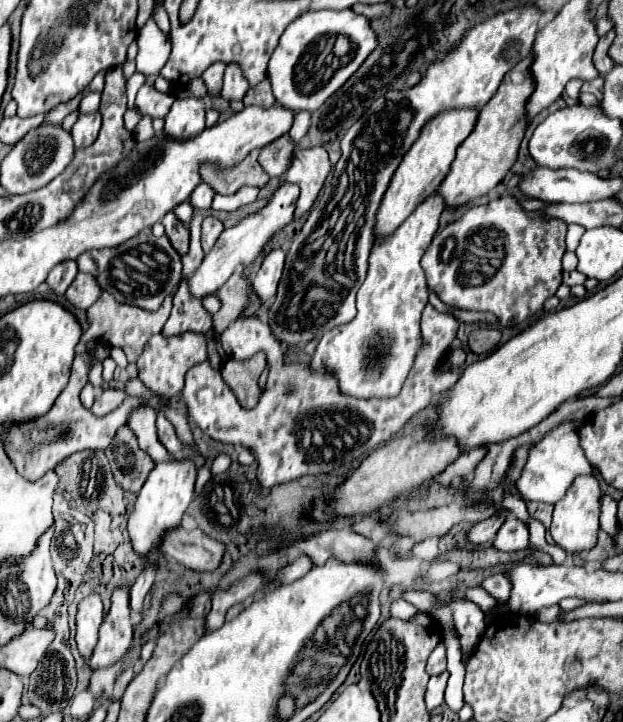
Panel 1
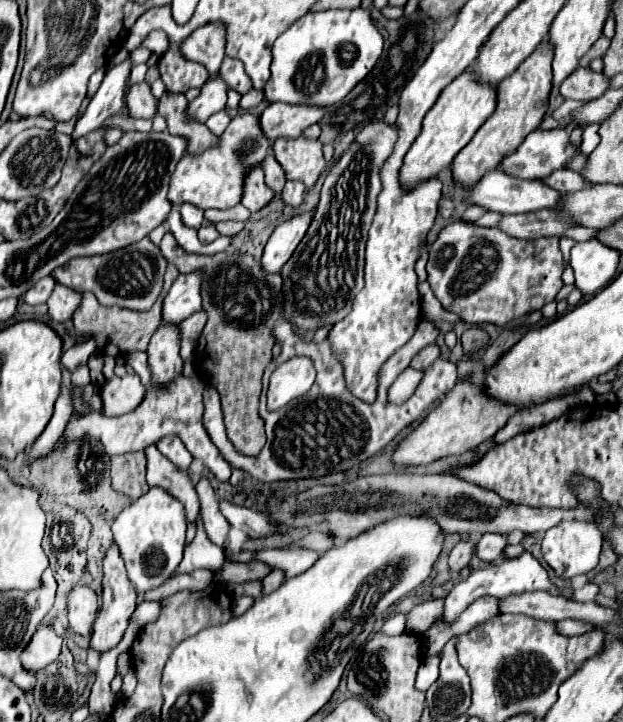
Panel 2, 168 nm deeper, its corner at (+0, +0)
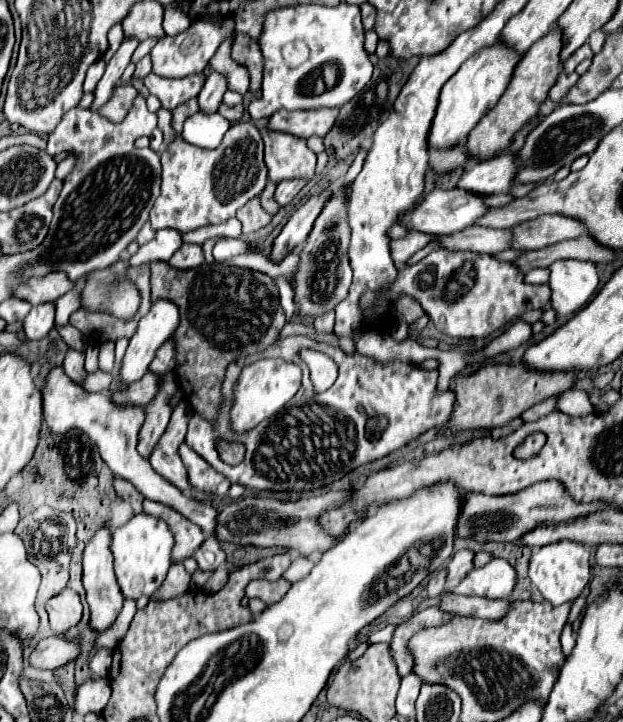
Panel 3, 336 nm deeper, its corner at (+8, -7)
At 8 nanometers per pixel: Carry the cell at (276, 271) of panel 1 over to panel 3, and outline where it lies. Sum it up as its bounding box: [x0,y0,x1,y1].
[268,189,332,263]

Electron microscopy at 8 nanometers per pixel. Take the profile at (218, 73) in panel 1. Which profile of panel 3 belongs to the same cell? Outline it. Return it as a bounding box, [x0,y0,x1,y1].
[150,17,234,77]

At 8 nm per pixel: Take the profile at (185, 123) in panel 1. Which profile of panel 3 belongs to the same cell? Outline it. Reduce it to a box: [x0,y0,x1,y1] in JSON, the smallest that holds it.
[198,73,226,113]

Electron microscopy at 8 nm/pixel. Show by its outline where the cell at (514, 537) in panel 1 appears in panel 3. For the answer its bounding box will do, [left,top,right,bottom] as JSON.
[446,549,474,589]

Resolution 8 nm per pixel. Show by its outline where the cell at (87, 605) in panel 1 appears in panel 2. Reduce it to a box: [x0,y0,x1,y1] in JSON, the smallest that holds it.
[68,584,98,636]

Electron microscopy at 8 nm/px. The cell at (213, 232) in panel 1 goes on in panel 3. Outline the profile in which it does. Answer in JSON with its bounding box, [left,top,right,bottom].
[170,243,204,269]

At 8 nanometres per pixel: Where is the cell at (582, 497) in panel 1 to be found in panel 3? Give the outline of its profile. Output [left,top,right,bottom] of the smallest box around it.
[530,541,590,605]

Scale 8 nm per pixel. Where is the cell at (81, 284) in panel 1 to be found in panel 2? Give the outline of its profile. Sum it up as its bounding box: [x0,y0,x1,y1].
[46,286,82,322]

